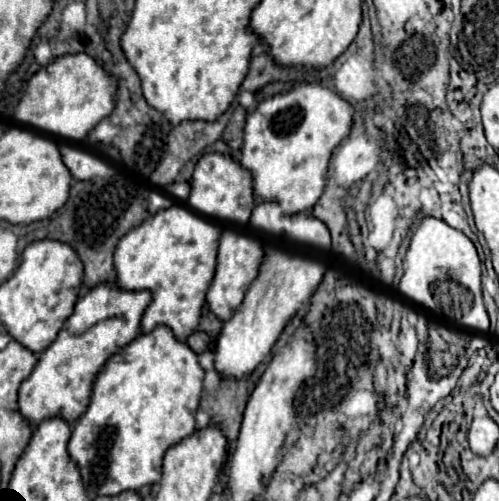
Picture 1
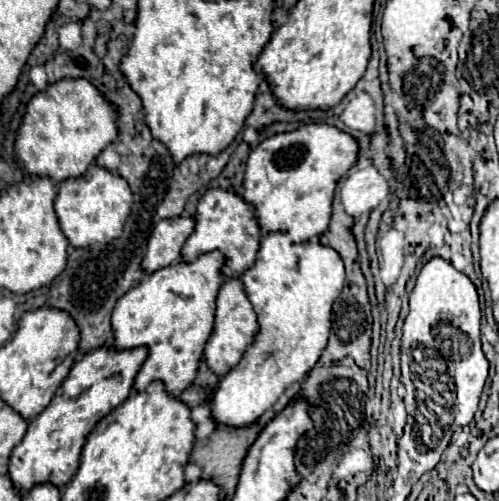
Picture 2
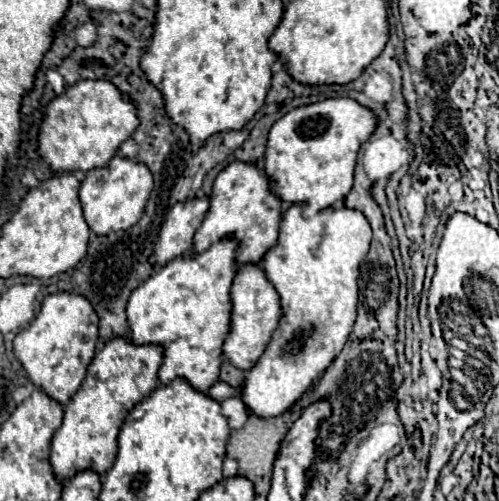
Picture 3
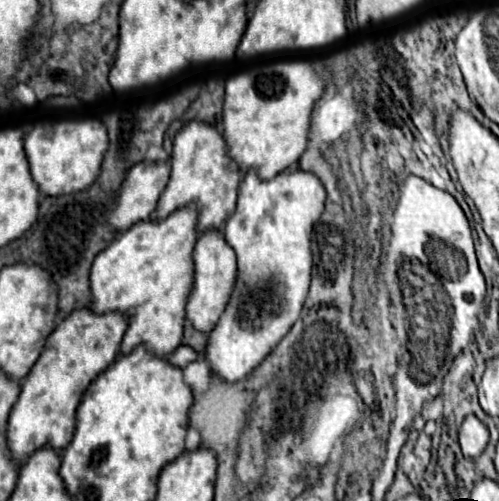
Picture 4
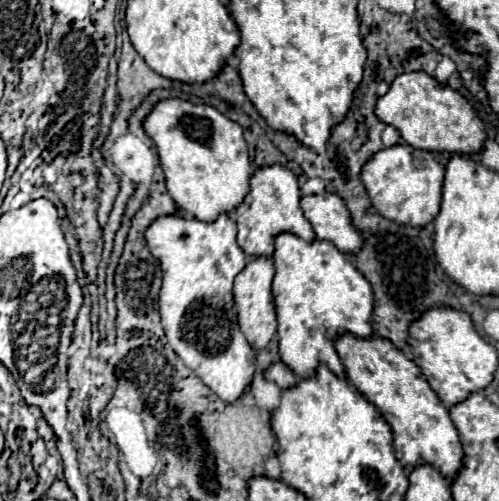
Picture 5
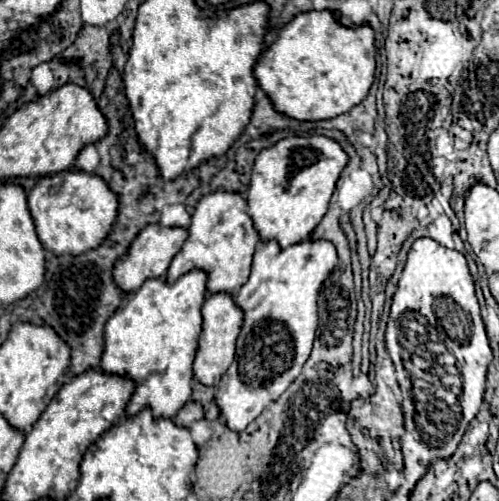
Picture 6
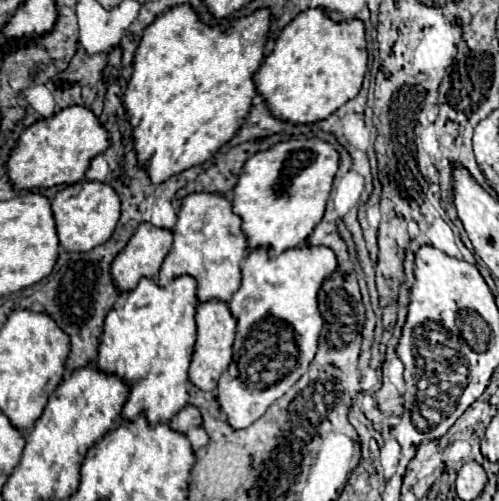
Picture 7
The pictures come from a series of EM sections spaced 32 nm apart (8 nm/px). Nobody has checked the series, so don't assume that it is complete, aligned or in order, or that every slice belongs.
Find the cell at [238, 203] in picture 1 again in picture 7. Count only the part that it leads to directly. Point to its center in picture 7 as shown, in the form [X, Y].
[207, 242]

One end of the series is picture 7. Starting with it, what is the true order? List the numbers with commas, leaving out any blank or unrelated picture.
7, 6, 5, 4, 3, 2, 1

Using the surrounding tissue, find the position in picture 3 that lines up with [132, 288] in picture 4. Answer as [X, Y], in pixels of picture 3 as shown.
[165, 326]

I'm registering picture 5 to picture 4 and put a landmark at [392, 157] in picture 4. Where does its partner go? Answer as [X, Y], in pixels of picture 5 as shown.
[61, 186]

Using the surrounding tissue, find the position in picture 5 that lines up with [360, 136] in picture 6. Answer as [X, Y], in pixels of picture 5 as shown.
[136, 95]

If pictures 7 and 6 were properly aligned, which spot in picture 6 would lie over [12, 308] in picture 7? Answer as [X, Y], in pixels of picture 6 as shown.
[10, 323]

